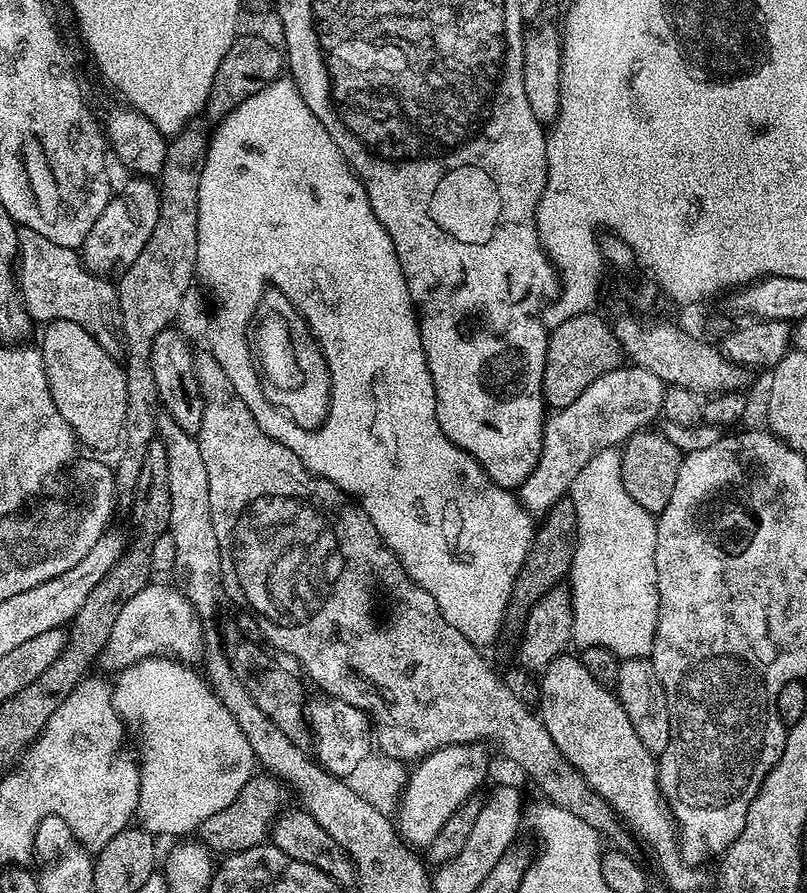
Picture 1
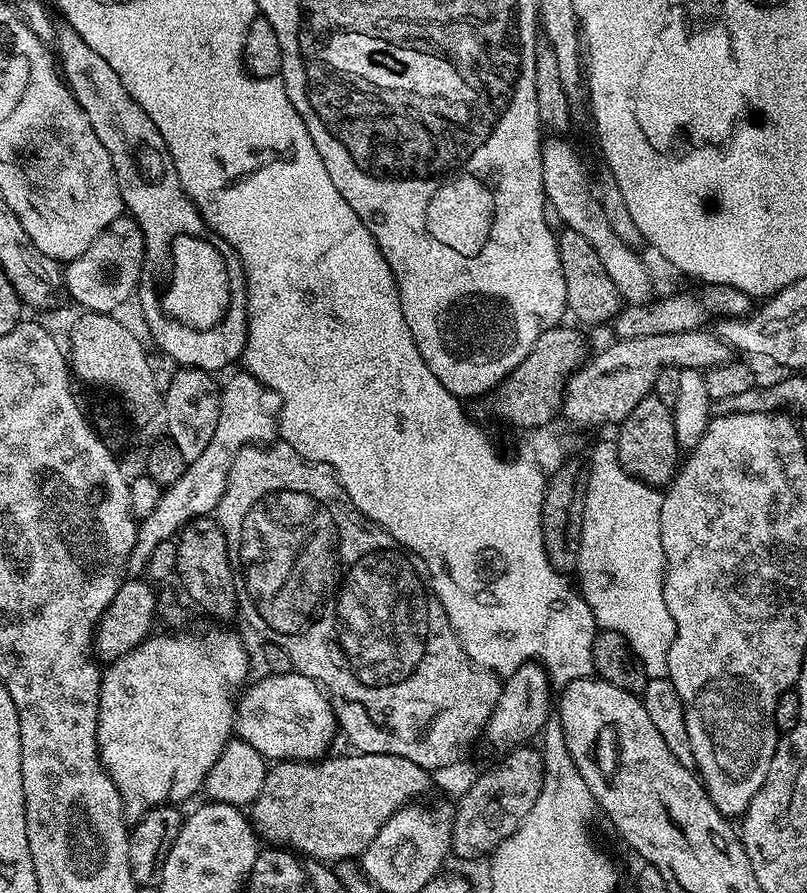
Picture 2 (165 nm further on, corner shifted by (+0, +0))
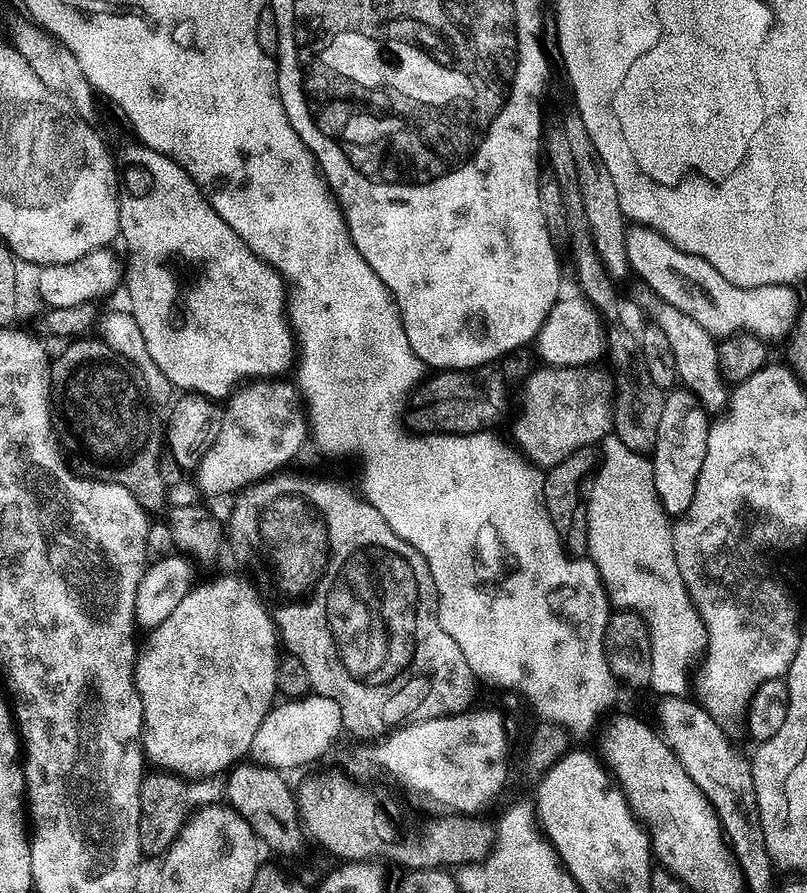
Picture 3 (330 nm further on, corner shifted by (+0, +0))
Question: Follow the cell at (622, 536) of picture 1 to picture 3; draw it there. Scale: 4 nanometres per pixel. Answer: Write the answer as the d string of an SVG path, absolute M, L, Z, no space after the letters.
M605 436L602 441L602 463L587 489L586 503L590 517L588 556L604 580L609 601L617 609L638 613L648 623L652 651L651 691L660 692L661 697L684 696L684 687L688 684L688 667L703 657L708 647L708 630L686 590L686 582L682 582L678 574L678 562L672 549L670 520L655 492L651 459L643 452L630 450L622 438L609 440Z

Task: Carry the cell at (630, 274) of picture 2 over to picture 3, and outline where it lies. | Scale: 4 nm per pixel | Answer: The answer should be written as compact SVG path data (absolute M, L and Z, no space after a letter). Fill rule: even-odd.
M647 295L645 308L656 313L652 320L662 328L674 354L677 368L677 379L681 385L696 397L697 403L706 410L711 408L725 409L730 400L730 392L720 368L719 345L708 331L694 318L683 314L677 307L661 304L654 295ZM662 310L662 312L661 312ZM726 385L726 386L725 386Z

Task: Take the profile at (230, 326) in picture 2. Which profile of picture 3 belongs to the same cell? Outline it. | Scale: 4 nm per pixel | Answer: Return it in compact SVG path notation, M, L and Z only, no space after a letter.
M143 146L133 150L132 161L122 172L120 236L128 247L126 288L128 284L131 314L146 338L150 358L173 389L220 402L245 382L282 375L292 359L297 359L298 340L286 304L284 308L284 277L234 234L218 210L210 206L200 185L166 154Z

